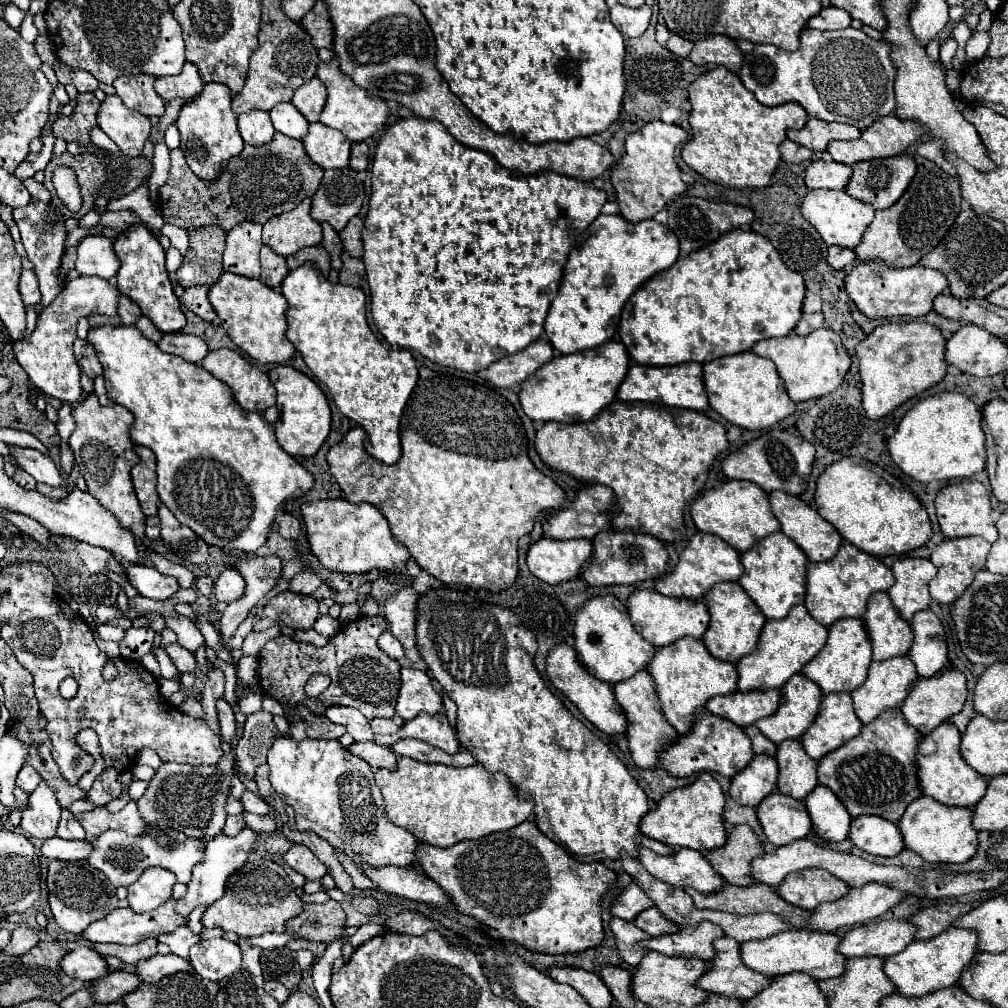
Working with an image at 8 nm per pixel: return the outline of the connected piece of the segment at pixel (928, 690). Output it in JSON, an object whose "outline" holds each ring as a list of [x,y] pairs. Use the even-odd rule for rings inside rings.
{"outline":[[[945,669],[939,671],[933,677],[919,677],[917,683],[913,685],[911,693],[907,695],[901,711],[905,719],[919,731],[919,733],[929,733],[943,721],[947,721],[951,715],[959,713],[963,709],[963,703],[967,699],[967,687],[965,687],[965,675],[959,669]]]}

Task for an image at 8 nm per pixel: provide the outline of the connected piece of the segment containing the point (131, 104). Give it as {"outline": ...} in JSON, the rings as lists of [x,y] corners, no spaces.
{"outline":[[[123,75],[113,83],[113,87],[125,107],[143,113],[145,117],[161,117],[165,111],[165,101],[153,91],[153,83],[153,75]]]}

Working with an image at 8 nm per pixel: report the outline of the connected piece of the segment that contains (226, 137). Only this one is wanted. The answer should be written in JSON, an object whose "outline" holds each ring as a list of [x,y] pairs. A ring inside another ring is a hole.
{"outline":[[[205,83],[199,99],[183,105],[177,129],[181,139],[179,149],[183,151],[191,171],[203,181],[213,181],[225,169],[227,161],[239,155],[245,145],[237,131],[237,117],[231,111],[231,91],[221,83]]]}

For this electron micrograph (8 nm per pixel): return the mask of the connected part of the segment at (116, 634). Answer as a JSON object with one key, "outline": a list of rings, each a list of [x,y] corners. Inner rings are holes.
{"outline":[[[107,623],[105,625],[97,625],[97,633],[99,633],[101,639],[115,641],[115,643],[119,643],[123,639],[123,635],[125,635],[125,631],[121,627],[113,627],[113,625],[107,625]]]}

